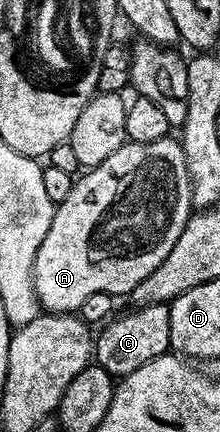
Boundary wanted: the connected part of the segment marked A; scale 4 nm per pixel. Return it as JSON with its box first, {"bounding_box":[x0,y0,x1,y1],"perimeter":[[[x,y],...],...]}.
{"bounding_box":[33,137,192,315],"perimeter":[[[168,137],[148,143],[130,141],[123,143],[121,149],[117,149],[117,153],[105,157],[105,161],[101,161],[101,165],[84,170],[75,179],[69,197],[65,197],[65,201],[57,204],[55,216],[49,225],[49,233],[45,233],[45,241],[41,241],[41,249],[37,249],[37,257],[33,261],[33,289],[35,296],[39,298],[40,308],[47,313],[65,315],[78,312],[79,307],[85,305],[85,297],[93,297],[93,293],[109,293],[116,297],[130,296],[131,291],[137,289],[137,285],[141,285],[141,281],[145,281],[145,277],[149,277],[149,273],[153,273],[153,269],[157,269],[157,265],[161,265],[161,261],[165,261],[165,257],[169,257],[169,249],[173,249],[173,245],[177,245],[177,237],[181,237],[181,229],[185,229],[192,214],[191,178],[189,169],[185,165],[182,142],[178,138]]]}

